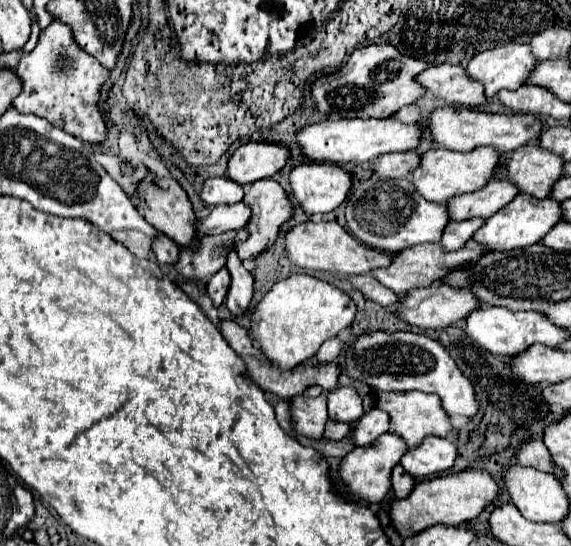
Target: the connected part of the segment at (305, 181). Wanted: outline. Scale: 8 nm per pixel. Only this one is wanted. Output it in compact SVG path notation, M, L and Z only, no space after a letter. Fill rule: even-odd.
M303 163L289 173L289 183L305 215L323 215L345 201L351 175L331 163Z

